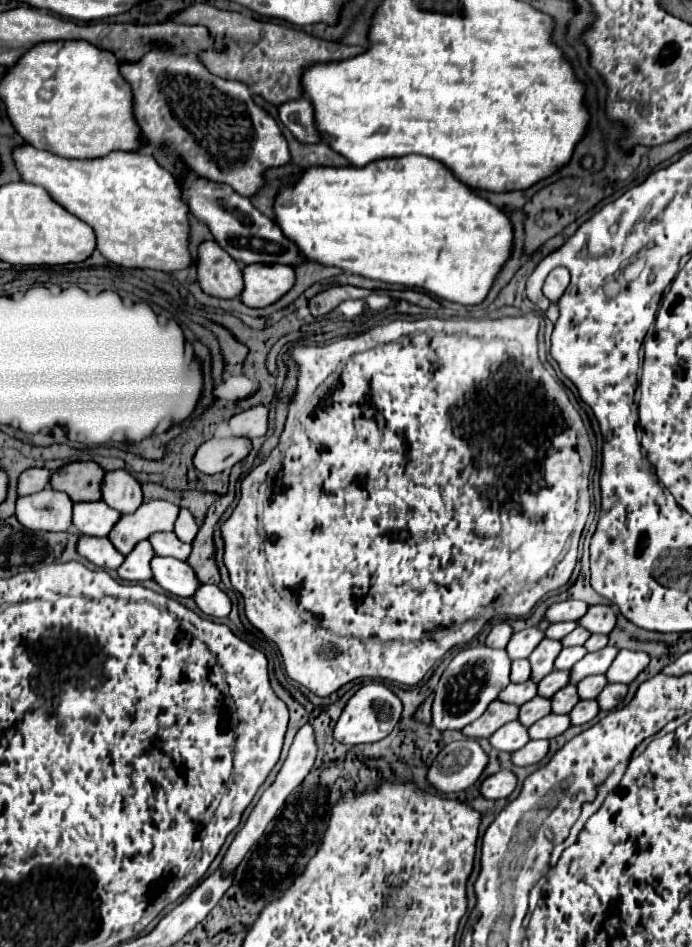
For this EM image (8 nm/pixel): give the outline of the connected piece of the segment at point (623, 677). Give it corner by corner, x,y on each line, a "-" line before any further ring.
620,649
616,659
612,661
610,669
606,671
606,679
608,679
608,683
630,683
636,679
636,675
640,671
646,669
648,661
650,661
648,655
642,651

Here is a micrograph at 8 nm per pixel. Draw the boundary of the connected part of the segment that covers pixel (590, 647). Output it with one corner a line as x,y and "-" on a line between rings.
590,635
590,639
584,643
584,647
588,653
592,653
592,651
600,651
602,647
606,647
606,643
608,643
606,635

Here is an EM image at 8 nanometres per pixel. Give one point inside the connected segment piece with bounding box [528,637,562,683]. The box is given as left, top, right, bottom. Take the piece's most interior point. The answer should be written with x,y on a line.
542,659

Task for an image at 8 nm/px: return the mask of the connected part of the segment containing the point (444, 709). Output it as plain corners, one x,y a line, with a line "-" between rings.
468,647
460,651
442,673
440,683
434,691
432,725
444,731
444,729
462,729
468,723
476,721
486,711
488,703
498,697
498,691
502,691
502,687
510,683
508,675
510,675
510,659
504,649

